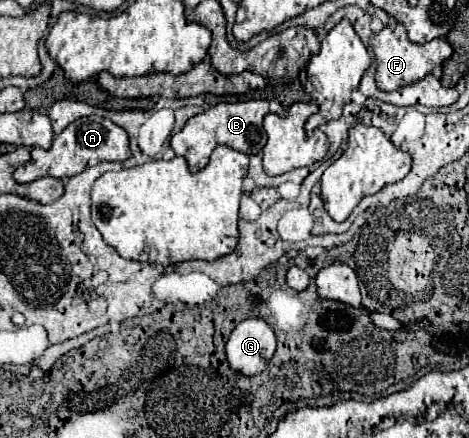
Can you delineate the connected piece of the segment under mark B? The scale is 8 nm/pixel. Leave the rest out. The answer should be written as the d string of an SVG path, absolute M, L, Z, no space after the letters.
M248 100L248 102L236 102L236 104L216 104L214 108L192 116L186 122L186 126L178 134L172 136L170 146L176 152L176 156L184 156L188 160L190 172L202 170L208 164L212 150L220 144L230 146L248 156L258 154L266 144L266 132L262 128L262 120L270 112L278 116L286 114L286 110L276 100Z

